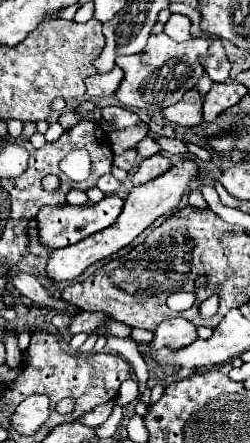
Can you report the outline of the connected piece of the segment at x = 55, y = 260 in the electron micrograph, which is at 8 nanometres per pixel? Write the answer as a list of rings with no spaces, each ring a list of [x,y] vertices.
[[[186,158],[182,162],[178,162],[176,166],[172,166],[166,174],[162,174],[160,178],[152,180],[152,182],[146,182],[146,186],[138,186],[134,188],[126,202],[124,202],[124,208],[122,208],[122,214],[118,216],[118,220],[110,226],[110,228],[104,228],[100,230],[100,234],[92,234],[84,240],[80,240],[78,244],[72,244],[72,246],[66,246],[64,250],[54,250],[46,262],[46,276],[52,280],[52,282],[64,282],[64,280],[74,280],[78,278],[88,266],[92,266],[94,262],[98,260],[104,260],[108,258],[110,254],[118,252],[120,248],[128,246],[138,234],[142,234],[154,220],[158,220],[160,216],[170,216],[178,204],[180,204],[180,198],[182,194],[188,194],[188,182],[194,182],[198,180],[198,168],[196,168],[196,162],[192,158]]]

